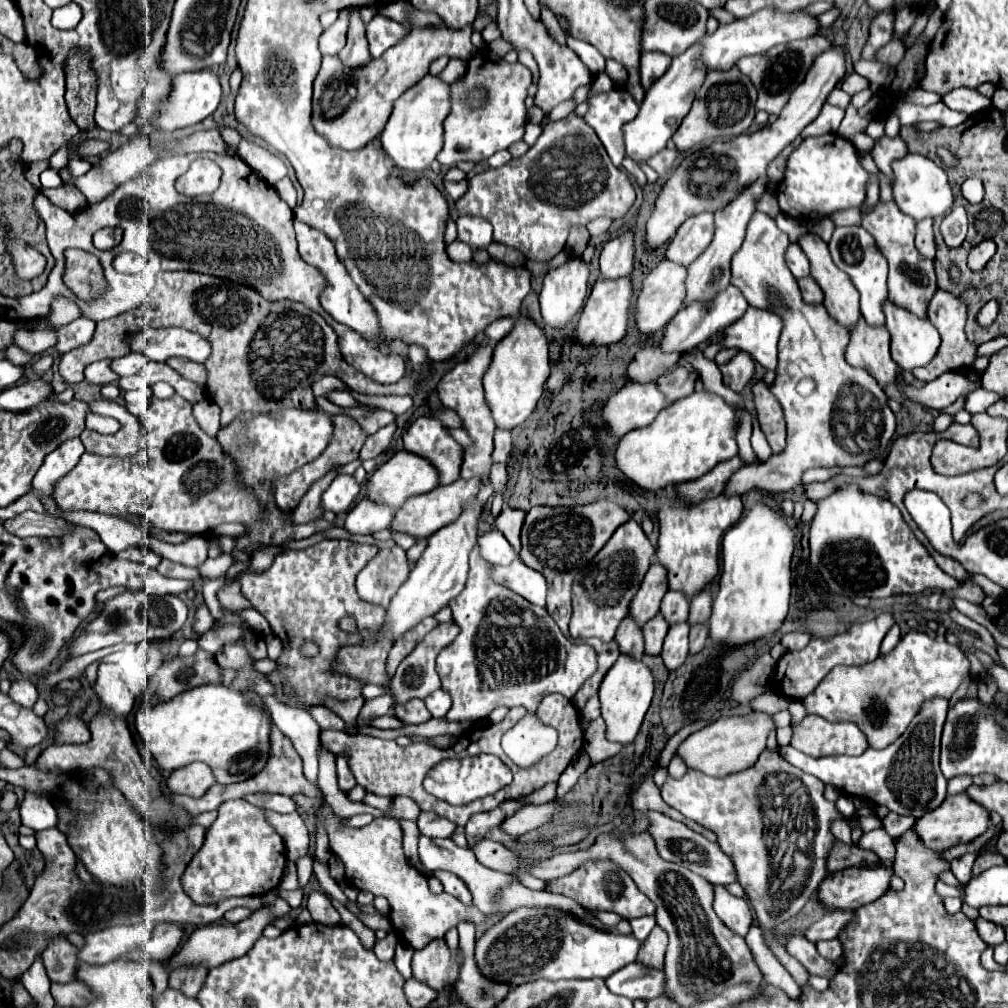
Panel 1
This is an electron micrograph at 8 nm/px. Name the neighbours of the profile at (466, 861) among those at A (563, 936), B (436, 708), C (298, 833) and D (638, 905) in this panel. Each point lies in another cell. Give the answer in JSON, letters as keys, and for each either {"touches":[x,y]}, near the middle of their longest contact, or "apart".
{"A":{"touches":[562,911]},"B":"apart","C":"apart","D":{"touches":[568,897]}}

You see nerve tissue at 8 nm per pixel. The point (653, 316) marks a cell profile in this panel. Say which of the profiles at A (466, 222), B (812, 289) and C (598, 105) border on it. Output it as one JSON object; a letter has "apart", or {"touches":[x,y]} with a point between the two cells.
{"A":"apart","B":"apart","C":"apart"}

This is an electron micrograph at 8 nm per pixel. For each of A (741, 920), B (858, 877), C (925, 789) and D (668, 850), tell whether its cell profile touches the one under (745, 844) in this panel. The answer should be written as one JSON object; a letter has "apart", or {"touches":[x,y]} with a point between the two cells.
{"A":{"touches":[749,903]},"B":{"touches":[820,882]},"C":{"touches":[801,769]},"D":{"touches":[730,859]}}

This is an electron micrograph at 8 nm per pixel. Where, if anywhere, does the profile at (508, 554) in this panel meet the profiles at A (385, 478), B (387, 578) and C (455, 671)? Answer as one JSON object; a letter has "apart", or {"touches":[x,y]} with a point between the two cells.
{"A":"apart","B":"apart","C":{"touches":[482,557]}}

